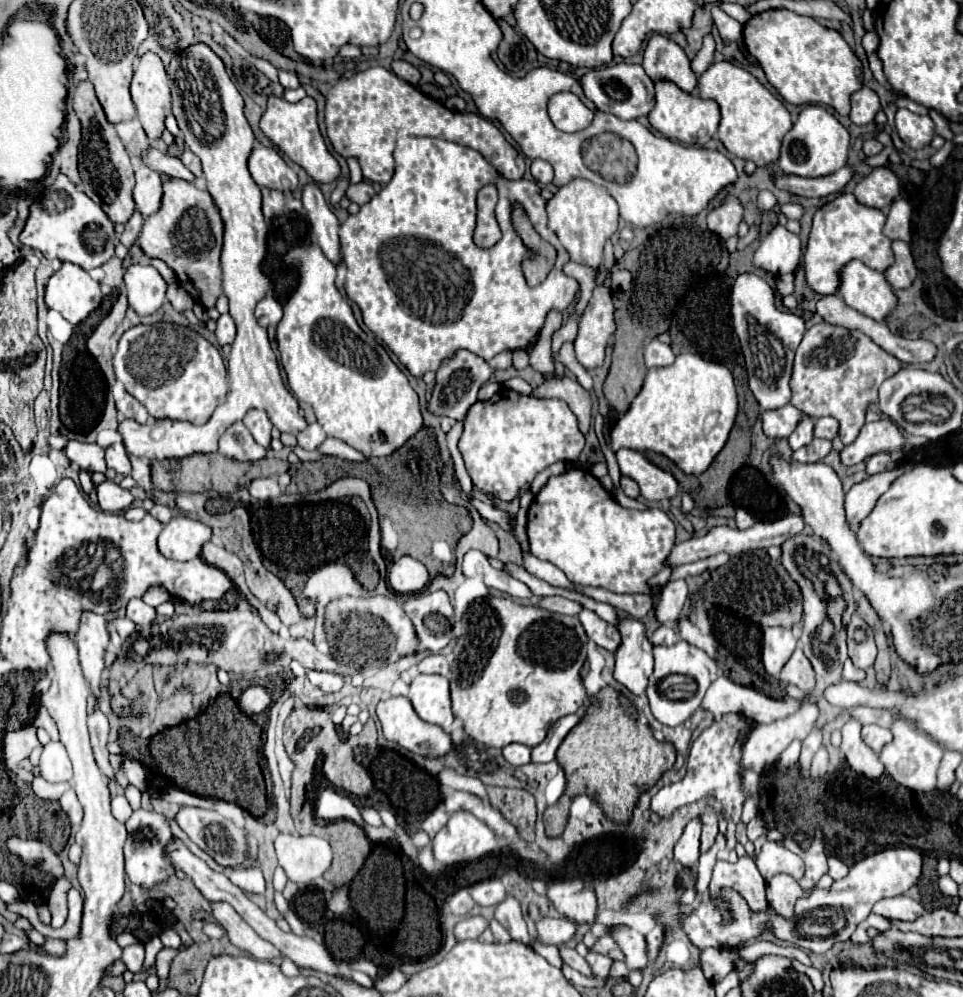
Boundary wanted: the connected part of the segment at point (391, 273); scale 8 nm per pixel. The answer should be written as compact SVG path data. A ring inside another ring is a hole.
M413 137L413 139L407 139L403 143L397 143L395 147L395 175L391 177L391 181L365 205L361 205L361 211L357 215L349 215L347 221L341 225L339 229L339 239L341 239L341 255L343 255L343 261L347 265L347 281L345 281L345 291L347 291L347 297L351 301L355 301L363 313L363 323L399 357L399 361L409 369L411 375L415 377L421 377L425 371L437 371L437 367L441 365L441 361L445 357L451 357L457 349L467 349L475 355L479 355L481 359L489 361L491 357L495 357L497 353L501 351L519 351L519 349L525 349L529 347L529 343L535 341L535 337L541 333L543 325L545 325L545 319L549 315L549 311L557 309L559 313L563 313L577 297L579 293L579 283L573 279L573 277L567 277L563 273L563 267L565 263L569 261L569 253L565 251L565 247L561 247L561 241L557 239L557 233L551 231L547 227L547 215L545 215L545 199L541 197L541 189L535 181L527 181L527 179L519 179L519 181L511 181L511 179L505 179L481 153L469 149L469 147L463 147L459 143L451 143L451 141L445 141L445 139L431 139L431 137ZM489 183L495 183L497 187L497 193L499 193L499 203L495 207L495 217L497 217L497 223L501 227L501 241L497 241L491 249L479 249L475 243L473 243L473 229L475 229L475 217L477 217L477 191ZM519 203L523 205L531 225L535 227L535 231L545 239L549 241L555 249L557 249L557 263L555 263L555 275L549 275L543 283L539 283L537 287L529 287L525 277L523 277L523 269L521 269L521 263L525 259L531 257L531 251L529 247L521 241L519 233L515 231L513 227L513 221L511 221L511 213L513 213L513 205Z

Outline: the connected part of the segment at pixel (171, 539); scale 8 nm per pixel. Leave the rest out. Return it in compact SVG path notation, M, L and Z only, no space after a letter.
M173 517L161 531L157 545L167 559L189 561L199 557L201 545L211 539L211 529L189 517Z

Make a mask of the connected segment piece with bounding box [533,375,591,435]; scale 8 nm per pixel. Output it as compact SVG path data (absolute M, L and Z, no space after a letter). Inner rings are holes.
M545 375L545 383L539 385L537 389L533 389L533 395L535 397L553 397L553 399L565 401L579 421L579 431L583 435L589 431L589 425L591 425L591 397L577 381L569 381L567 377L565 379L559 379L559 377L553 379L553 377Z

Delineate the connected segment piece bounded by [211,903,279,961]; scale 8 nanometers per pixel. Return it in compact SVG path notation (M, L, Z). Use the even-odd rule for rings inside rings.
M211 903L215 921L227 931L227 937L233 945L247 951L251 957L261 961L271 961L279 955L277 947L273 947L269 941L261 939L235 911L229 907L229 903Z

